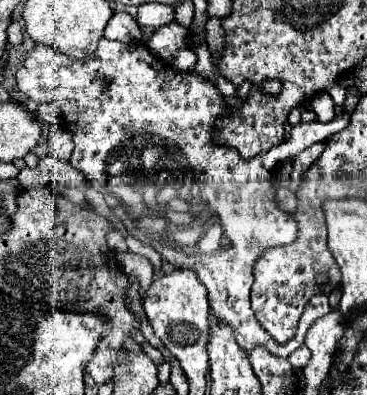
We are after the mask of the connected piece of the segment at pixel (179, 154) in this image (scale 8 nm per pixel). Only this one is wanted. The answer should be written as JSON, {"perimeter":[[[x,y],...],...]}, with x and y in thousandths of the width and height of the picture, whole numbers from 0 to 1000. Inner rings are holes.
{"perimeter":[[[278,96],[278,101],[267,106],[262,132],[256,132],[245,147],[234,147],[229,157],[196,152],[196,147],[185,147],[180,137],[158,132],[153,122],[98,116],[93,127],[82,127],[82,132],[71,137],[60,167],[54,167],[49,182],[44,182],[44,203],[49,203],[49,223],[76,243],[76,253],[82,253],[93,268],[109,268],[109,263],[153,263],[153,268],[169,278],[180,329],[196,339],[196,354],[202,354],[202,385],[196,385],[191,415],[196,415],[196,425],[218,430],[218,435],[234,446],[234,461],[240,461],[251,476],[272,481],[278,491],[300,496],[300,451],[322,451],[322,446],[360,446],[360,451],[365,451],[376,435],[398,435],[398,441],[403,441],[425,415],[436,415],[441,425],[469,430],[469,425],[474,425],[474,410],[480,410],[480,430],[474,430],[474,435],[480,435],[480,486],[485,486],[490,496],[512,496],[512,501],[507,501],[512,511],[496,511],[496,537],[469,537],[469,532],[463,532],[463,537],[447,537],[447,532],[441,532],[441,537],[376,537],[376,532],[365,532],[365,527],[349,527],[343,511],[300,511],[300,501],[289,501],[289,511],[300,516],[300,527],[311,532],[311,542],[338,562],[338,577],[349,582],[349,592],[360,592],[360,597],[376,603],[381,613],[414,623],[414,628],[420,628],[425,638],[436,638],[441,653],[458,658],[474,678],[523,678],[523,684],[540,694],[545,714],[567,729],[572,780],[578,780],[589,810],[599,810],[599,815],[610,815],[610,820],[621,820],[621,825],[632,830],[632,841],[638,841],[638,851],[643,851],[643,871],[654,871],[654,881],[687,886],[698,871],[708,871],[708,876],[730,881],[741,896],[768,901],[768,906],[779,906],[785,896],[796,896],[796,891],[812,881],[812,866],[807,866],[807,861],[790,861],[790,866],[779,866],[779,871],[752,871],[752,861],[741,861],[741,851],[730,851],[730,841],[719,841],[714,820],[698,810],[698,800],[692,800],[692,790],[687,790],[687,775],[681,775],[681,724],[687,724],[687,709],[692,709],[687,684],[692,684],[698,658],[708,658],[708,648],[714,648],[730,628],[779,623],[779,618],[801,613],[801,608],[807,608],[807,592],[812,592],[812,577],[807,577],[812,567],[807,567],[807,557],[796,552],[796,542],[763,532],[757,516],[752,516],[752,476],[747,476],[747,466],[741,466],[741,430],[752,425],[752,415],[757,415],[763,405],[779,405],[779,400],[790,400],[790,395],[812,395],[828,375],[850,370],[856,359],[877,359],[877,354],[888,354],[894,344],[905,344],[905,339],[937,329],[937,324],[948,319],[948,309],[954,309],[954,294],[948,294],[948,289],[916,294],[916,299],[910,299],[905,309],[894,309],[894,314],[877,314],[877,309],[866,309],[866,304],[861,304],[861,309],[839,309],[839,314],[834,314],[834,309],[817,309],[817,314],[796,319],[796,334],[790,334],[785,354],[768,354],[768,365],[757,365],[757,370],[741,375],[736,385],[708,385],[708,395],[692,395],[687,405],[665,405],[665,400],[654,395],[654,385],[643,385],[643,375],[621,375],[616,365],[589,365],[589,354],[578,354],[578,304],[589,304],[589,294],[610,294],[610,284],[621,284],[621,273],[627,273],[627,268],[616,263],[605,233],[599,233],[594,218],[583,213],[583,203],[556,197],[556,192],[540,187],[540,182],[507,187],[507,182],[480,177],[474,167],[463,167],[463,162],[441,157],[431,142],[420,142],[420,137],[403,127],[403,116],[387,111],[387,106],[349,106],[349,111],[332,111],[332,106],[316,106],[316,101]]]}

